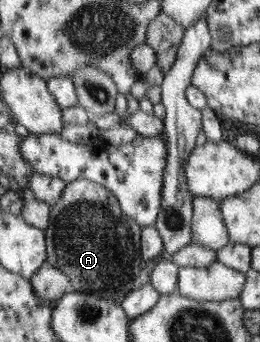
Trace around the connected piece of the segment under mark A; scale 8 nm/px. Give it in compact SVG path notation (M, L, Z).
M79 179L62 191L56 204L51 205L49 225L45 228L47 262L61 270L70 280L70 289L82 294L114 300L119 305L124 297L136 287L136 276L142 268L141 226L129 216L122 214L117 198L102 185L87 179Z

